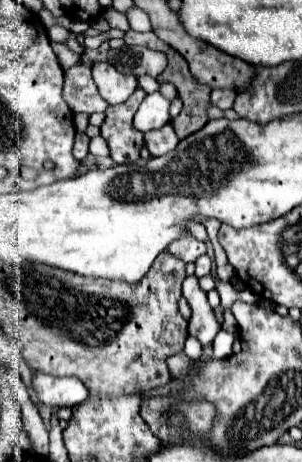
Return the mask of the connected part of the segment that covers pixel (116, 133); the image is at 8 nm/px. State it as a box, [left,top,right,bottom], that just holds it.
[100,86,146,164]

